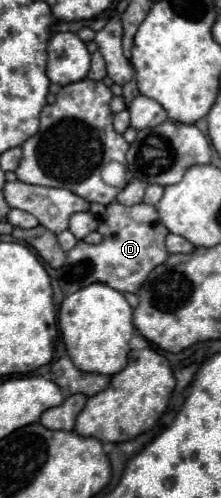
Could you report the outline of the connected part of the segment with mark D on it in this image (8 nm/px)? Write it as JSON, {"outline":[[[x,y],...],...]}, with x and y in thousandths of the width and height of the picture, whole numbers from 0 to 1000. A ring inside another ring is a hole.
{"outline":[[[516,404],[452,436],[452,456],[489,456],[480,464],[452,460],[452,468],[471,472],[462,488],[398,492],[380,484],[353,484],[344,496],[308,504],[299,532],[262,540],[262,568],[281,584],[317,592],[416,568],[480,568],[543,588],[624,588],[670,548],[760,520],[742,492],[760,460],[724,448],[706,416],[661,408],[570,416]]]}

